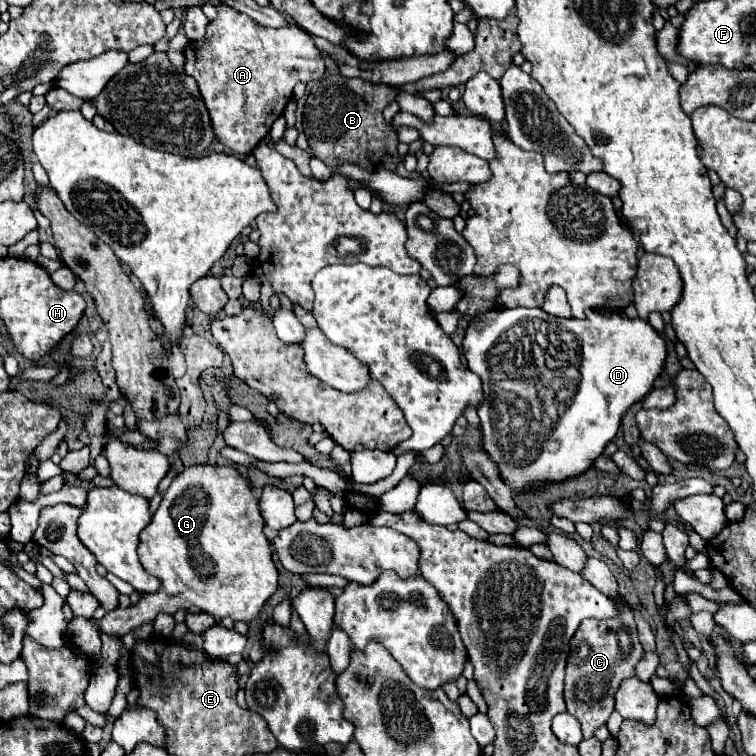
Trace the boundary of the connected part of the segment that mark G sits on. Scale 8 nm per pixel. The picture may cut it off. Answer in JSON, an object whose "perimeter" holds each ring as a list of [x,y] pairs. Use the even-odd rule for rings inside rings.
{"perimeter":[[[195,465],[187,467],[173,479],[151,523],[139,537],[139,559],[151,575],[161,579],[161,589],[157,593],[141,595],[141,601],[137,605],[105,613],[103,619],[95,621],[99,633],[121,637],[137,629],[139,625],[153,621],[159,613],[175,613],[177,609],[189,607],[211,613],[215,619],[231,617],[233,621],[249,623],[251,619],[257,619],[261,615],[263,605],[277,591],[279,571],[273,561],[271,541],[263,533],[259,503],[253,497],[249,483],[231,465]]]}

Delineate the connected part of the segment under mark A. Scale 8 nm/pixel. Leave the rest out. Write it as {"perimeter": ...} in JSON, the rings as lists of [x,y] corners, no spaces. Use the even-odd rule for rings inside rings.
{"perimeter":[[[217,5],[217,19],[207,25],[207,33],[201,41],[191,41],[185,47],[185,73],[195,77],[199,83],[199,91],[205,99],[205,105],[211,115],[211,123],[217,139],[237,155],[251,153],[261,139],[269,135],[273,121],[283,113],[285,105],[293,95],[293,87],[297,83],[313,83],[319,81],[325,73],[325,63],[321,51],[315,47],[311,37],[299,29],[297,25],[269,29],[257,25],[245,13],[233,9],[231,5]]]}

